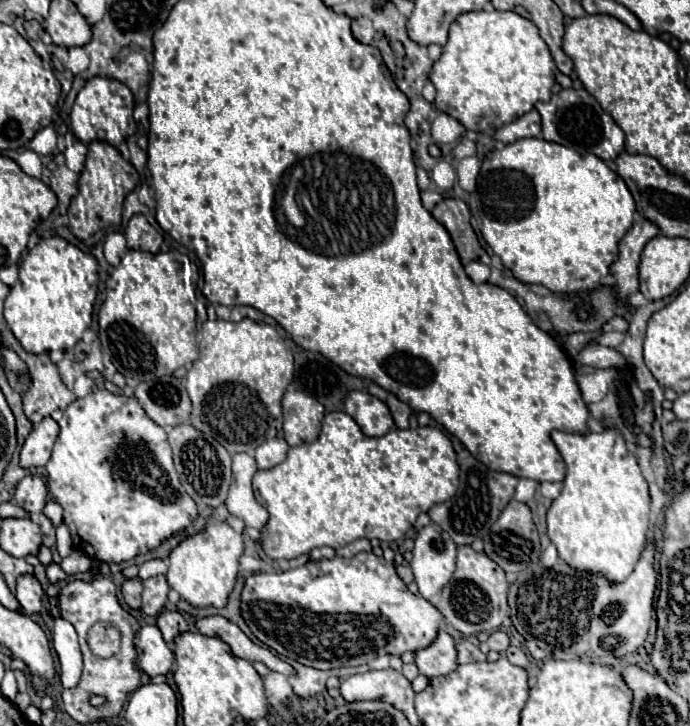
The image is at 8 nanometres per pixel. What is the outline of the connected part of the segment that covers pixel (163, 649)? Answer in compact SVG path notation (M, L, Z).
M146 624L138 632L138 668L150 678L158 674L168 674L174 664L174 652L162 640L162 634L156 626Z

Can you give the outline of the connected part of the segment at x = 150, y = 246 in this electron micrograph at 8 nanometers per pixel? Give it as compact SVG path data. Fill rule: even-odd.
M142 214L131 218L124 230L126 245L131 250L143 250L155 254L163 243L163 236Z

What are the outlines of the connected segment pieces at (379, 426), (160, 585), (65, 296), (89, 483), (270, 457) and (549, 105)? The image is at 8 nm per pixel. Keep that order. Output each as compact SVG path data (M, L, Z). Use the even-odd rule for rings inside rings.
M350 392L344 406L366 436L384 436L394 428L388 406L368 392Z
M152 576L144 582L144 592L142 592L142 610L148 616L158 616L164 608L166 594L170 586L166 576Z
M58 234L42 238L28 250L20 264L20 278L4 304L4 318L24 350L42 354L72 348L92 322L98 281L95 257Z
M94 390L86 398L74 400L58 420L60 424L60 434L52 450L52 458L46 464L48 470L48 492L52 500L56 500L64 508L64 524L70 530L72 544L76 550L82 550L94 560L108 562L108 564L120 564L126 562L138 554L146 554L148 550L156 548L164 538L172 536L178 530L184 530L186 526L192 524L196 518L196 502L186 494L182 488L178 474L174 470L172 452L166 442L166 432L162 426L154 424L140 404L134 398L112 394L108 390ZM138 442L148 442L146 446L152 448L154 460L164 468L164 474L158 476L148 476L144 488L132 488L130 482L124 478L120 470L114 470L112 460L116 458L118 448L122 444L138 444Z
M272 438L268 442L264 442L262 446L256 448L256 462L260 470L268 470L276 464L280 464L286 458L288 452L288 444L282 438Z
M560 90L548 102L538 102L536 110L542 116L542 136L544 140L568 146L580 154L594 154L604 162L614 162L624 152L624 132L614 124L612 116L602 110L596 98L582 90Z

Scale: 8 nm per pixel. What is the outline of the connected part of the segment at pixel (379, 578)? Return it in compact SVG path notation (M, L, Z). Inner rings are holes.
M360 552L354 558L336 556L324 562L306 562L286 572L252 574L246 578L240 594L242 618L252 634L280 656L292 658L304 666L330 670L342 666L368 664L380 654L400 656L406 650L428 646L442 624L442 614L422 596L414 596L398 578L392 564L372 552Z

